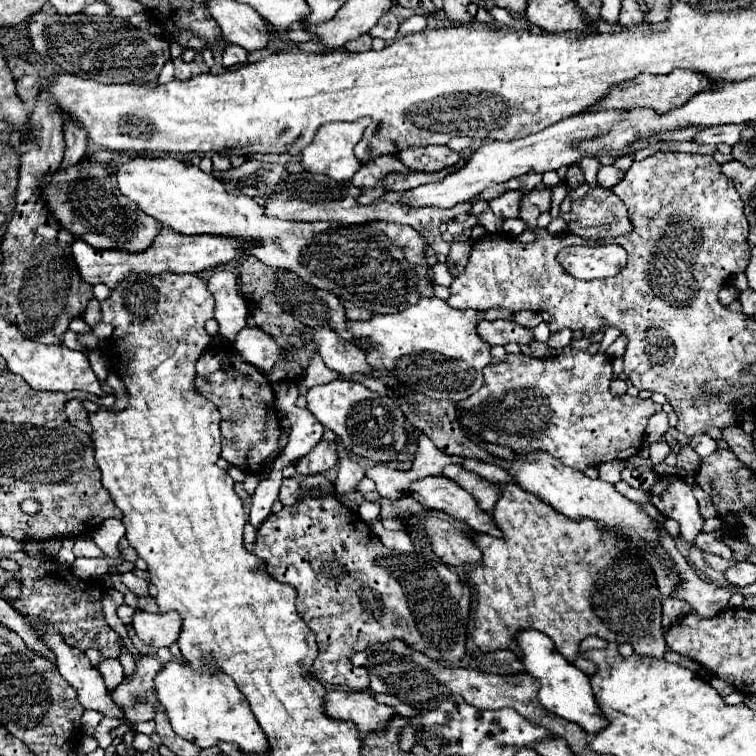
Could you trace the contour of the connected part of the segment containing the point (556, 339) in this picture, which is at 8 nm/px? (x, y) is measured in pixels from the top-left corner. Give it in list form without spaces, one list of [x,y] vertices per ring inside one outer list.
[[[559,329],[557,333],[551,333],[549,341],[547,341],[547,345],[551,349],[557,349],[557,351],[561,351],[563,347],[567,347],[569,343],[571,343],[571,331],[569,329]]]

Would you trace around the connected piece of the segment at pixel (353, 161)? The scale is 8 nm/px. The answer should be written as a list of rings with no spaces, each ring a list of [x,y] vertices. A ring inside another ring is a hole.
[[[357,119],[353,123],[329,123],[329,125],[321,125],[321,129],[317,129],[317,137],[313,137],[313,141],[301,151],[303,155],[303,167],[309,173],[325,173],[329,177],[333,177],[335,181],[347,181],[353,177],[353,173],[357,173],[357,169],[361,167],[361,161],[355,157],[353,147],[361,141],[365,125],[369,125],[369,119]]]

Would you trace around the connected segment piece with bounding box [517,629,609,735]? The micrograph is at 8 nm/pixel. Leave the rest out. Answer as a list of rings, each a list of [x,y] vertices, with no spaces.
[[[525,629],[517,635],[517,643],[523,649],[523,663],[525,663],[527,673],[541,681],[539,701],[547,711],[581,725],[591,735],[599,733],[601,729],[605,729],[605,725],[609,725],[609,721],[605,721],[605,717],[601,717],[601,709],[597,709],[597,701],[593,697],[589,677],[563,657],[547,635],[543,635],[535,629]]]

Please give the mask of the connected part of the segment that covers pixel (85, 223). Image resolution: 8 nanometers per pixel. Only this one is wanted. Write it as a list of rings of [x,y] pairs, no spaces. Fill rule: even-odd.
[[[83,157],[79,165],[71,165],[67,171],[59,171],[55,179],[49,179],[49,185],[45,185],[45,201],[49,201],[53,217],[57,217],[57,221],[61,221],[71,235],[83,239],[87,245],[95,249],[141,253],[153,243],[153,237],[157,237],[163,225],[141,213],[133,201],[123,197],[113,175],[115,173],[109,163],[89,163],[89,159]]]

